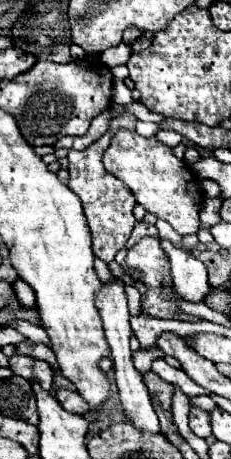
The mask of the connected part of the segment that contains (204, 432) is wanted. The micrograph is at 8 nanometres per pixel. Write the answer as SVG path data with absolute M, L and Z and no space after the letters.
M192 406L190 408L190 428L196 436L200 438L208 438L212 434L212 426L210 426L210 416L206 410Z

